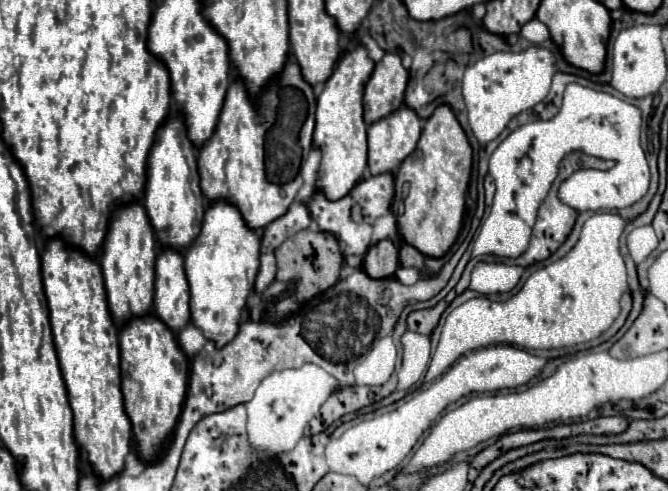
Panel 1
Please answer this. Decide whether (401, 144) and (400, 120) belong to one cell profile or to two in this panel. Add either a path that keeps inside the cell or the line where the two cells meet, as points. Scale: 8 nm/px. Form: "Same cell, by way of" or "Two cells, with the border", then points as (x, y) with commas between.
Same cell, by way of (399, 132)

